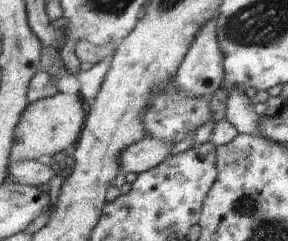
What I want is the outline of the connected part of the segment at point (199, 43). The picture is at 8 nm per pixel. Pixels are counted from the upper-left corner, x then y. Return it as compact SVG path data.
M214 18L200 30L188 56L178 70L177 86L189 96L210 97L225 80L225 57Z

